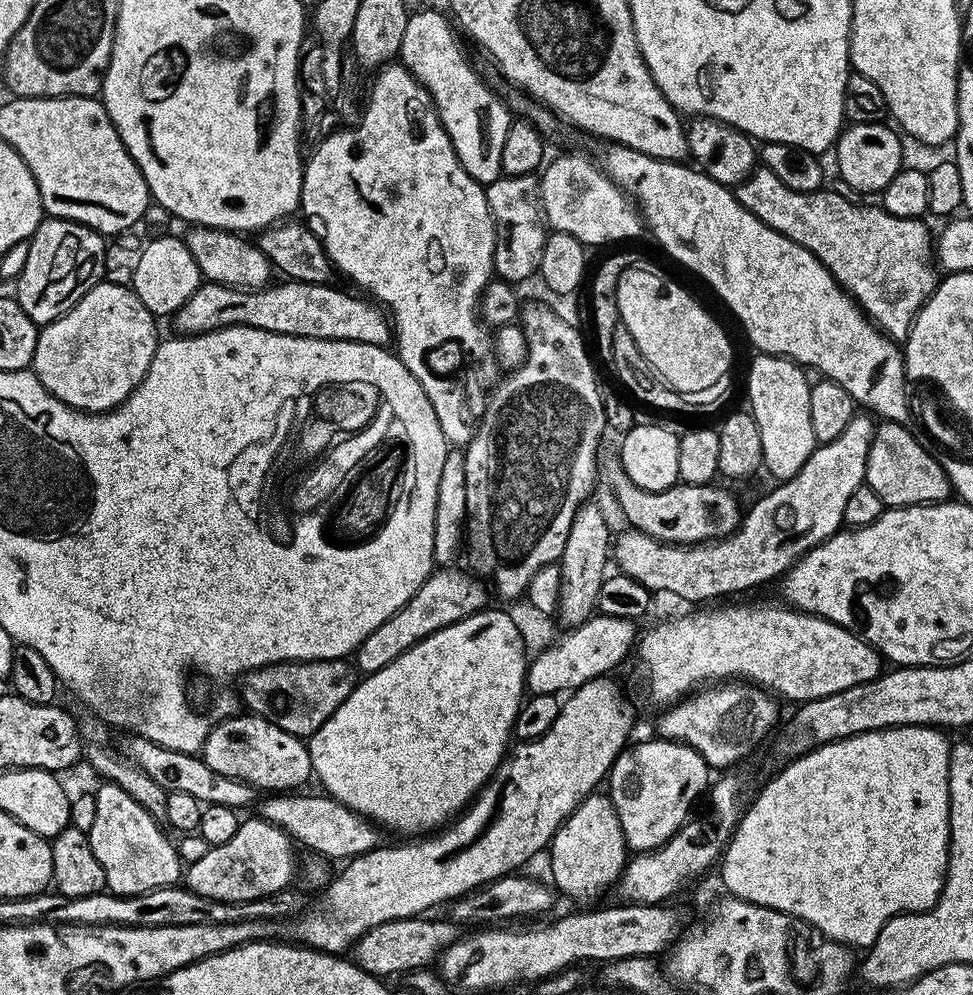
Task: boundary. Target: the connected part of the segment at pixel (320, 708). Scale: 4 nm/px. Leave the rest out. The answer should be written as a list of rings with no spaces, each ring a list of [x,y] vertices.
[[[305,660],[280,667],[266,664],[244,673],[239,681],[238,696],[251,715],[261,716],[295,736],[311,738],[328,721],[330,710],[356,689],[357,681],[351,680],[352,672],[353,665],[344,660]]]

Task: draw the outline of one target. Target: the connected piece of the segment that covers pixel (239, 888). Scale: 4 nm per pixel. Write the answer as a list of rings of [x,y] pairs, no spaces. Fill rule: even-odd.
[[[259,816],[243,819],[238,831],[229,841],[221,846],[211,846],[202,859],[191,863],[184,874],[185,887],[194,893],[226,903],[240,903],[254,901],[270,896],[276,892],[287,889],[291,885],[294,874],[294,842],[291,837],[272,823],[266,822]]]

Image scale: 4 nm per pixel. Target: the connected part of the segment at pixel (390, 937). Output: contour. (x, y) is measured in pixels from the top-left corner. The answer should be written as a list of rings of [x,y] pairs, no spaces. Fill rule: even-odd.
[[[432,918],[391,920],[366,930],[352,945],[350,949],[351,959],[371,976],[381,978],[396,976],[399,972],[407,974],[415,972],[418,968],[429,967],[444,949],[449,948],[456,941],[458,928],[448,918],[445,920],[428,919]]]

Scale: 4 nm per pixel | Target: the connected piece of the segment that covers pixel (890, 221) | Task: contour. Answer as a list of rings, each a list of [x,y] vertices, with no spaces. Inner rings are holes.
[[[768,142],[759,149],[758,156],[763,166],[756,167],[741,184],[735,185],[734,193],[738,202],[766,226],[772,227],[816,256],[884,335],[895,342],[907,340],[912,321],[920,313],[920,307],[931,296],[934,287],[934,236],[928,233],[925,221],[898,218],[882,206],[871,208],[868,204],[855,204],[847,195],[821,190],[825,187],[823,168],[819,165],[815,152],[807,152],[789,144]]]

